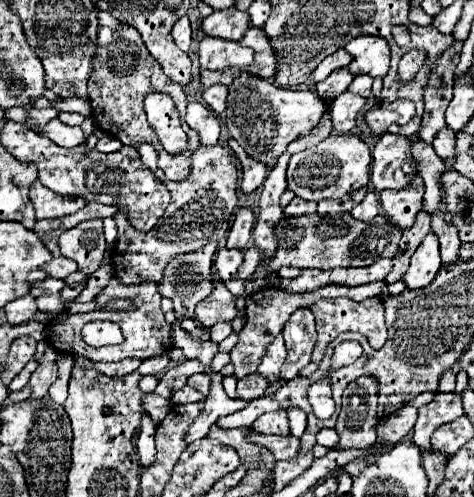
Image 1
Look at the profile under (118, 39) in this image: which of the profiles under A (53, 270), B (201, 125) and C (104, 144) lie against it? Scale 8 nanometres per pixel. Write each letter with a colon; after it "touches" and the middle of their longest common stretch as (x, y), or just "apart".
A: apart
B: touches (190, 126)
C: touches (116, 137)

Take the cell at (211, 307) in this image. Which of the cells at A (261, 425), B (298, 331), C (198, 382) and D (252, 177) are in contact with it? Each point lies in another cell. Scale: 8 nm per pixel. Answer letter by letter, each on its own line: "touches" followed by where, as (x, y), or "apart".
A: apart
B: apart
C: apart
D: apart

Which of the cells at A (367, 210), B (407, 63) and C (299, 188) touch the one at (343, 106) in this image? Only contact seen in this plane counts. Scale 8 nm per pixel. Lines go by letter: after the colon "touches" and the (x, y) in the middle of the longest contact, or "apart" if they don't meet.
A: apart
B: apart
C: touches (342, 133)

